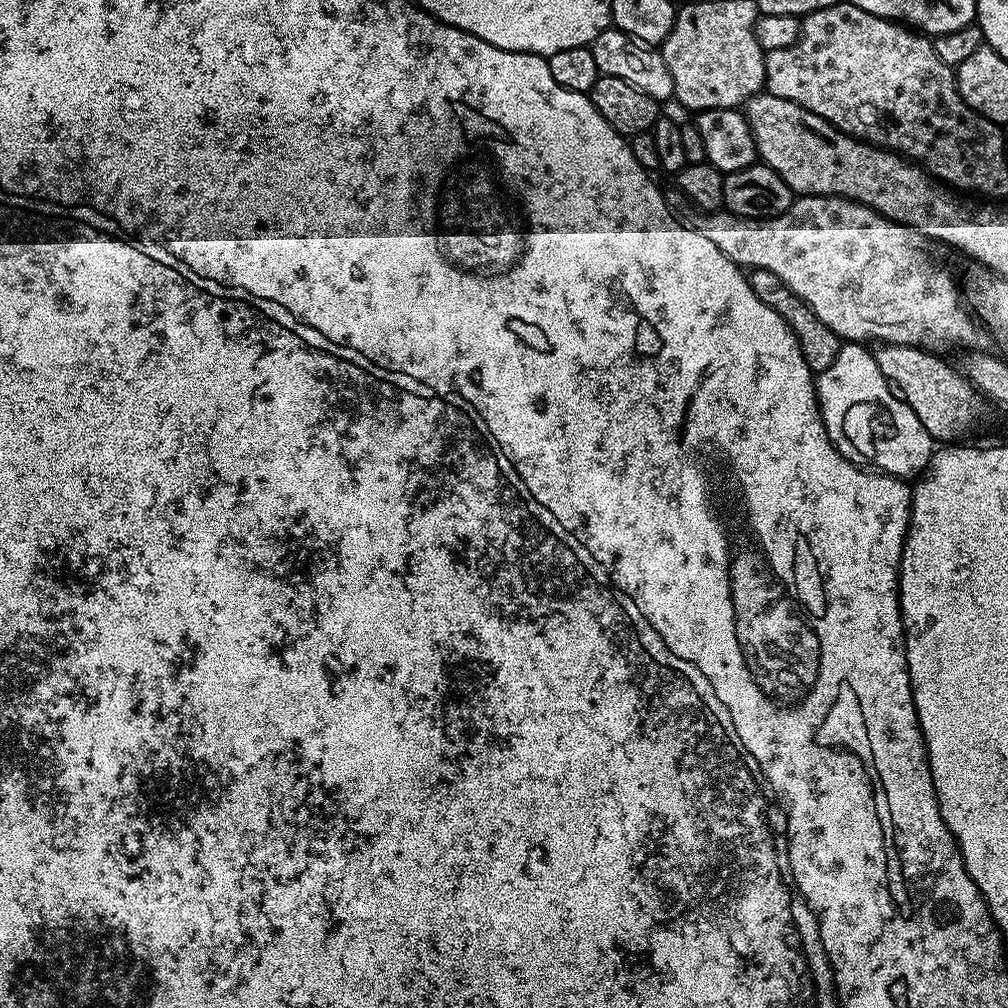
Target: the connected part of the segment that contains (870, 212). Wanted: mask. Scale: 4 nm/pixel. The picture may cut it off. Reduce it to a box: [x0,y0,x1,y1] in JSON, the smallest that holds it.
[699,194,982,350]

